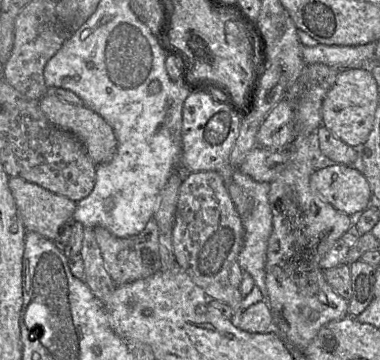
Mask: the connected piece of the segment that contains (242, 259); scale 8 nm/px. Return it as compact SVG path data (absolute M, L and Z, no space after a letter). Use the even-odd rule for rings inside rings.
M237 169L234 170L231 179L245 192L247 192L254 201L252 212L248 217L242 219L242 225L244 228L244 243L237 261L243 271L249 273L253 278L255 285L259 288L263 296L263 301L268 304L265 265L268 240L273 230L273 216L268 198L270 183L256 181Z

